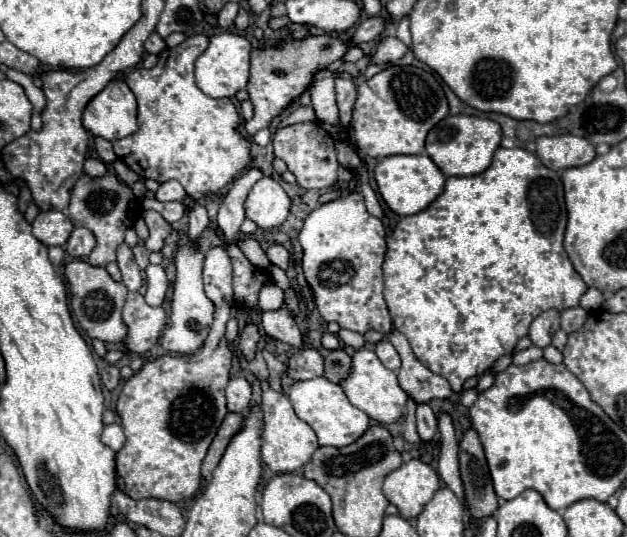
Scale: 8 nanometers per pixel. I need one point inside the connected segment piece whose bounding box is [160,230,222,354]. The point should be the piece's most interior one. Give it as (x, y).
(192, 312)

